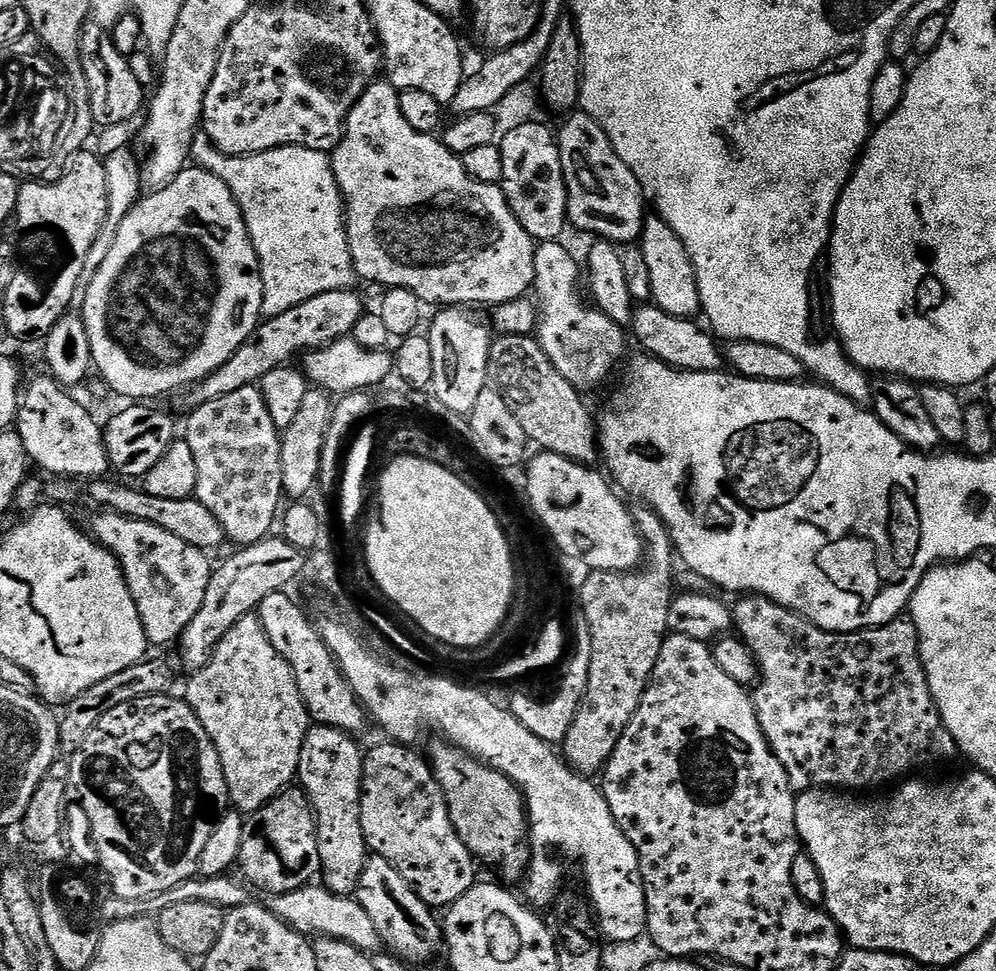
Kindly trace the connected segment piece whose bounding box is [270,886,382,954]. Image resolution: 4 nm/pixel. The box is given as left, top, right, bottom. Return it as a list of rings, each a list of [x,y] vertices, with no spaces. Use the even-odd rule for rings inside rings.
[[[309,886],[293,892],[281,892],[271,898],[273,914],[304,936],[344,940],[369,954],[375,953],[376,947],[381,947],[382,941],[374,930],[374,922],[370,922],[370,914],[366,914],[366,910],[362,910],[360,903],[352,896],[335,896],[323,886]]]

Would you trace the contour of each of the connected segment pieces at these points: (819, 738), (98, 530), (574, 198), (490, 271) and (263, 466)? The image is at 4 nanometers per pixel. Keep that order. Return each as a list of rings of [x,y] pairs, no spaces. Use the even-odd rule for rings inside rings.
[[[748,594],[737,600],[731,619],[758,665],[760,685],[752,696],[758,722],[797,793],[810,788],[848,790],[844,788],[895,785],[901,778],[919,773],[919,768],[958,756],[956,740],[946,730],[930,694],[928,675],[920,661],[920,635],[911,619],[897,618],[861,632],[827,632],[764,596]]]
[[[100,510],[95,514],[97,516],[93,518],[92,528],[90,527],[91,535],[105,548],[109,548],[120,561],[120,569],[124,572],[128,589],[134,598],[134,606],[138,606],[138,614],[142,618],[142,626],[149,645],[175,645],[186,630],[186,626],[190,626],[194,614],[202,610],[206,586],[210,586],[210,578],[214,571],[214,564],[208,561],[209,553],[190,546],[190,542],[182,542],[182,538],[170,534],[170,530],[162,530],[162,526],[154,526],[150,522],[142,522],[107,510]]]
[[[583,110],[563,117],[564,125],[558,128],[560,157],[568,191],[568,218],[571,227],[593,232],[593,237],[610,240],[617,246],[632,246],[639,241],[646,211],[646,193],[638,178],[618,158],[606,130],[594,122]]]
[[[373,82],[369,88],[360,95],[354,107],[350,110],[348,119],[344,121],[344,136],[340,145],[331,153],[332,169],[344,195],[346,205],[346,223],[348,225],[348,245],[352,254],[352,261],[356,267],[357,277],[361,281],[369,280],[372,284],[384,284],[385,289],[405,288],[413,292],[425,305],[435,306],[476,306],[472,304],[488,304],[495,306],[505,304],[511,300],[519,300],[524,292],[533,287],[536,275],[534,274],[534,258],[536,257],[536,244],[530,234],[514,218],[508,200],[504,197],[504,189],[500,184],[478,184],[475,180],[468,179],[468,172],[464,162],[456,153],[451,152],[444,144],[443,139],[435,135],[419,132],[402,118],[400,105],[400,92],[393,88],[391,83]]]
[[[257,385],[250,387],[242,387],[241,390],[233,390],[231,394],[225,394],[222,398],[214,398],[214,402],[206,402],[202,406],[191,409],[188,415],[188,429],[183,429],[183,439],[187,440],[190,450],[194,453],[194,462],[198,462],[198,486],[196,487],[195,499],[202,502],[202,506],[206,506],[206,510],[210,510],[210,514],[214,514],[214,518],[218,518],[218,522],[222,522],[222,530],[225,537],[229,541],[232,540],[236,546],[247,546],[258,542],[259,540],[269,539],[272,523],[277,523],[278,513],[281,511],[283,488],[282,476],[282,450],[280,449],[281,429],[278,427],[278,421],[271,416],[270,410],[267,408],[267,400],[263,396],[261,389]]]

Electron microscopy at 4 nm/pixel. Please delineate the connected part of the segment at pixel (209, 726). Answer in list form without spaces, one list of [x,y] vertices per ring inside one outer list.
[[[249,614],[218,642],[207,666],[201,672],[191,673],[189,680],[192,681],[188,684],[186,699],[218,750],[231,807],[241,814],[258,811],[285,791],[300,770],[304,733],[310,717],[291,666],[274,650],[259,615]]]

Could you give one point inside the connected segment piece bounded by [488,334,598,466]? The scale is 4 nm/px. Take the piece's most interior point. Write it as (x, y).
(552, 411)

